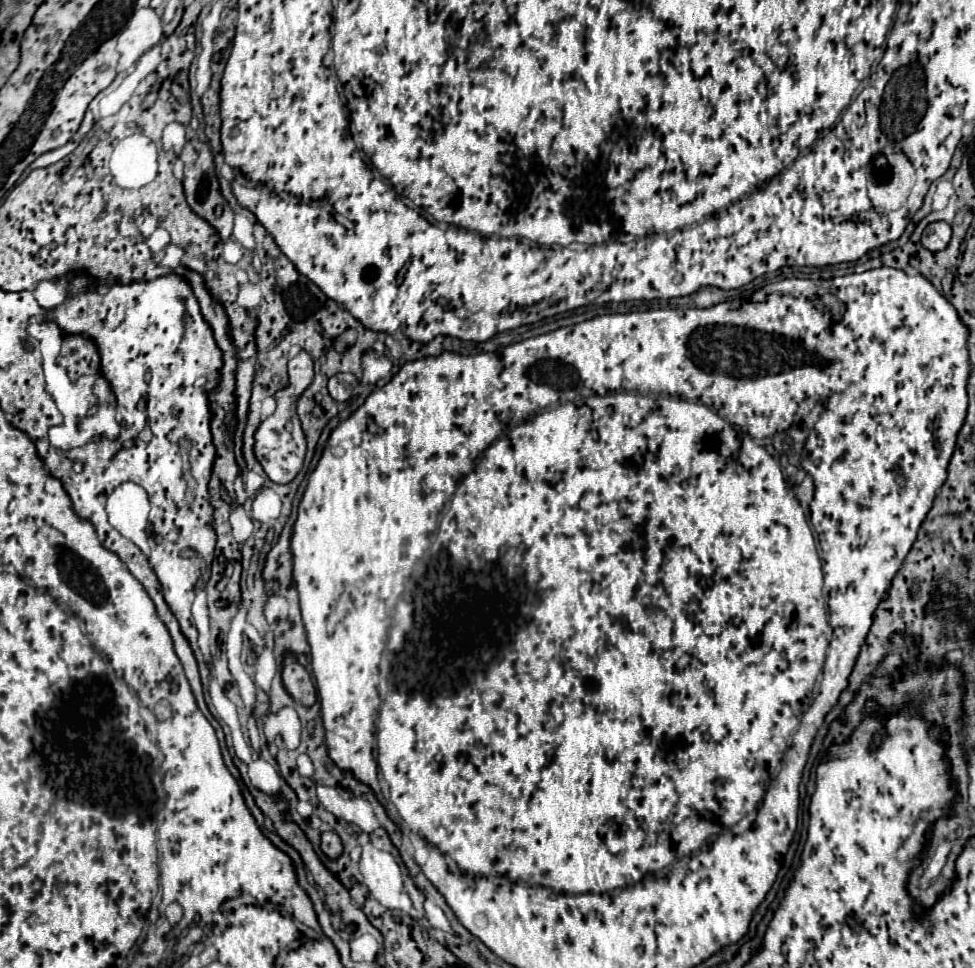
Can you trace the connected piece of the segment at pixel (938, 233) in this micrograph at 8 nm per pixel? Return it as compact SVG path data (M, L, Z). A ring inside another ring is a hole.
M931 222L921 236L921 244L931 252L943 250L949 244L949 240L951 240L951 226L947 222Z

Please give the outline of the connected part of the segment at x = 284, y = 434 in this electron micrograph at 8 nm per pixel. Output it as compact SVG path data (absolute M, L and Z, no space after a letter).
M301 350L289 362L291 362L291 372L289 372L291 384L285 390L275 394L277 410L267 420L261 422L261 426L259 426L257 434L255 434L257 460L261 462L265 474L269 476L269 480L277 482L277 484L289 484L299 474L299 470L303 466L303 460L305 460L305 450L307 450L307 440L303 438L301 424L299 424L299 420L295 420L295 416L297 416L295 414L295 402L297 402L297 396L301 396L301 392L313 380L313 360L305 350Z

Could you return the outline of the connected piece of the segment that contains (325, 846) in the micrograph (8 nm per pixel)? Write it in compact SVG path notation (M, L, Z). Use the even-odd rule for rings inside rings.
M327 830L321 834L321 850L329 856L329 858L337 858L343 852L341 840L333 830Z

